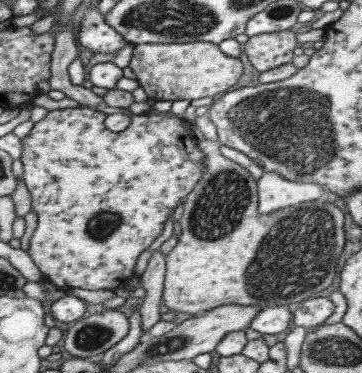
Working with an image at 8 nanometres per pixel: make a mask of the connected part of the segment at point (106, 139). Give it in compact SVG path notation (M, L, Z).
M76 107L48 111L41 120L33 123L33 128L21 140L21 164L23 165L23 182L30 196L30 208L37 216L35 229L29 241L28 255L33 264L42 273L43 279L53 284L57 289L69 290L83 288L85 290L115 290L119 284L128 283L135 277L137 257L147 249L163 230L163 224L172 215L175 207L183 202L193 186L203 177L203 154L193 138L194 130L181 116L146 113L139 119L133 118L122 132L109 132L103 126L105 113L95 111L91 107Z

